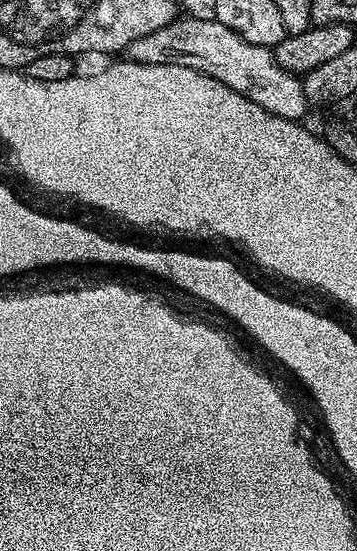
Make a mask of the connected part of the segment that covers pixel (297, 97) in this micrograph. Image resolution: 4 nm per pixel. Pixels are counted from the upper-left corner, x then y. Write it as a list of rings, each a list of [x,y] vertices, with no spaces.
[[[176,18],[169,26],[145,38],[137,38],[137,42],[127,47],[125,56],[136,64],[189,66],[189,70],[217,78],[222,84],[229,86],[229,90],[237,90],[237,94],[249,98],[249,102],[257,102],[257,106],[261,106],[269,114],[286,120],[302,121],[309,109],[302,79],[296,73],[282,68],[276,62],[272,49],[245,42],[245,38],[214,18]]]

